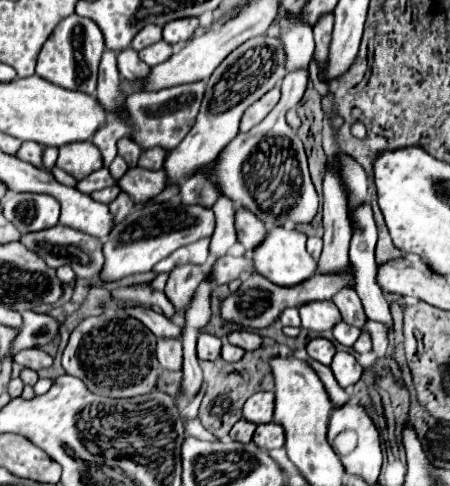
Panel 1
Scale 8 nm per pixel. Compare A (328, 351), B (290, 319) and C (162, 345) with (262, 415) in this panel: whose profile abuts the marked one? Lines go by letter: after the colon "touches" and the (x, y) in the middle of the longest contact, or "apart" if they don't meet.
A: apart
B: apart
C: apart

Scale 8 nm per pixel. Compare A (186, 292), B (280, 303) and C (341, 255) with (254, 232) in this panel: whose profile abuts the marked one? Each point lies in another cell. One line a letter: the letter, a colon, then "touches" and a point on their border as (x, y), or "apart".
A: apart
B: apart
C: apart

